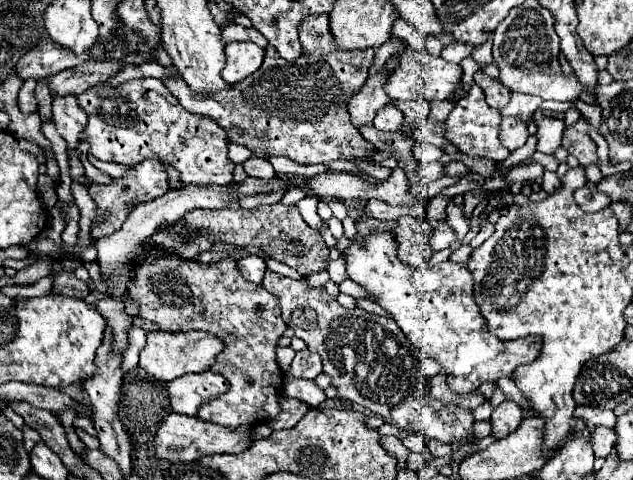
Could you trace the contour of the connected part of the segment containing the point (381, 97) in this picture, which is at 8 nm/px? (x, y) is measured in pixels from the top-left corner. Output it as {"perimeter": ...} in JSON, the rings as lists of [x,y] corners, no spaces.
{"perimeter":[[[389,57],[387,63],[381,67],[381,71],[369,75],[365,87],[357,95],[351,97],[349,113],[351,113],[351,121],[355,127],[371,123],[375,113],[389,103],[389,97],[383,85],[385,85],[385,77],[389,77],[389,73],[395,67],[397,67],[397,57]]]}

